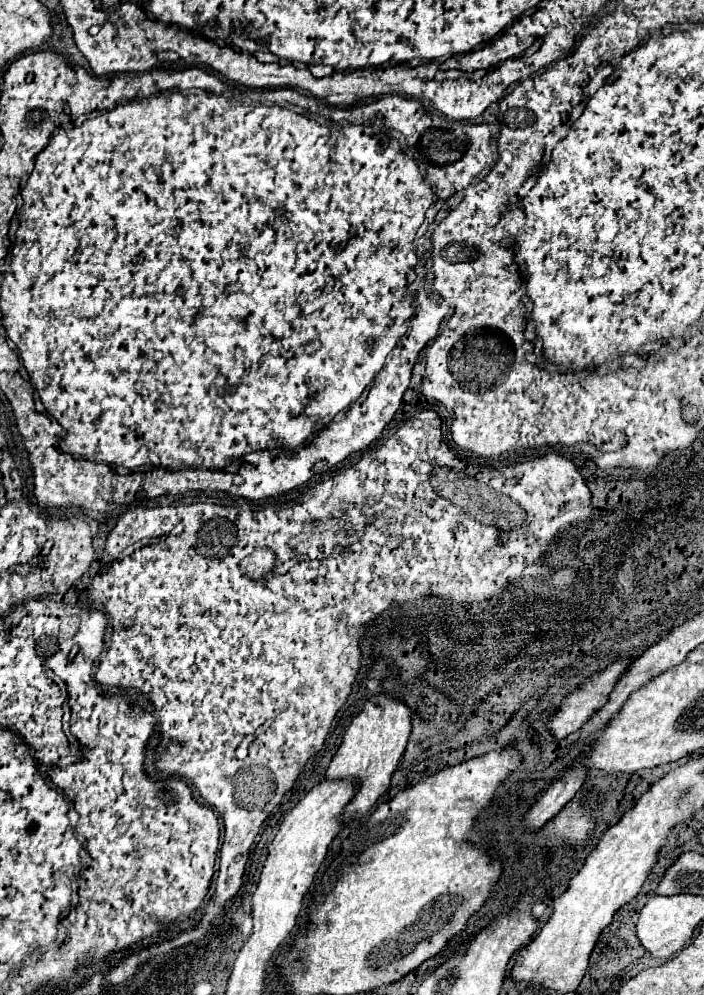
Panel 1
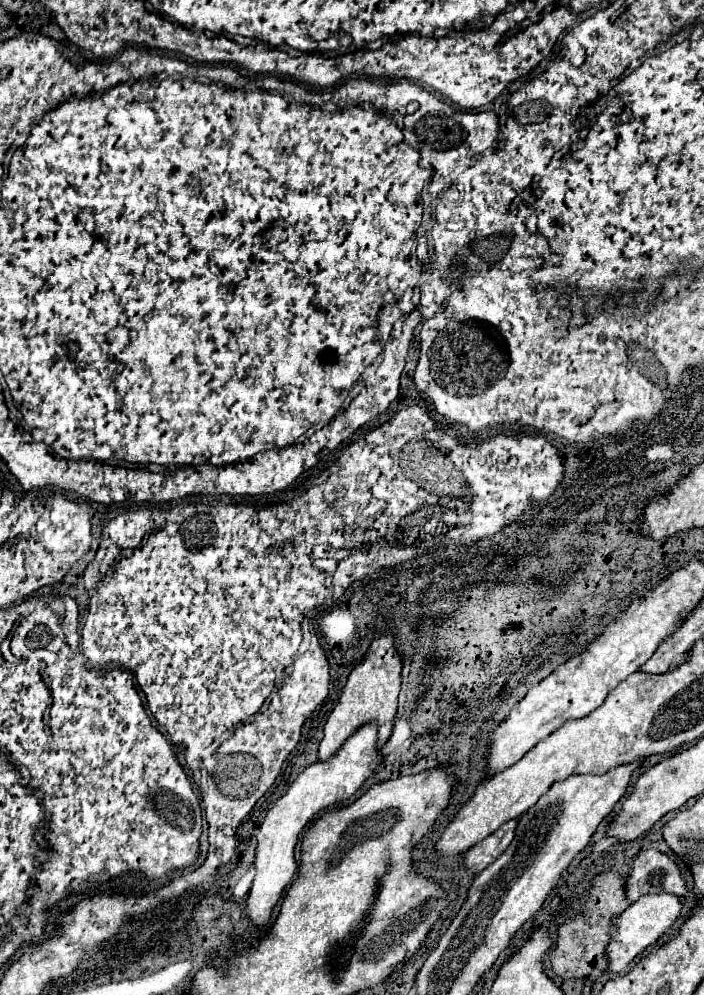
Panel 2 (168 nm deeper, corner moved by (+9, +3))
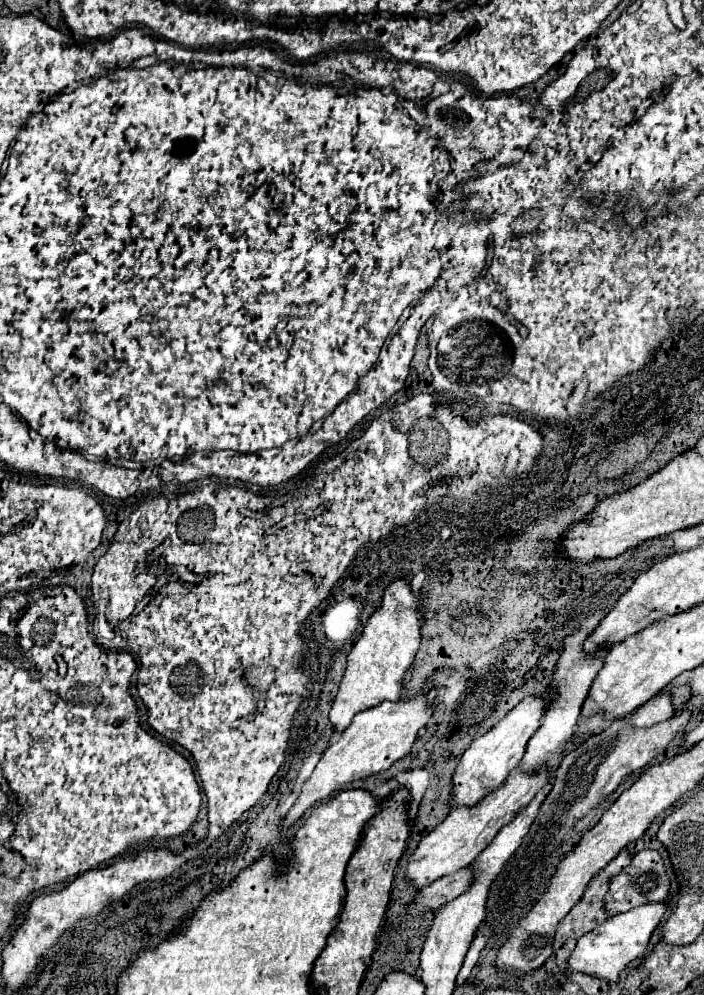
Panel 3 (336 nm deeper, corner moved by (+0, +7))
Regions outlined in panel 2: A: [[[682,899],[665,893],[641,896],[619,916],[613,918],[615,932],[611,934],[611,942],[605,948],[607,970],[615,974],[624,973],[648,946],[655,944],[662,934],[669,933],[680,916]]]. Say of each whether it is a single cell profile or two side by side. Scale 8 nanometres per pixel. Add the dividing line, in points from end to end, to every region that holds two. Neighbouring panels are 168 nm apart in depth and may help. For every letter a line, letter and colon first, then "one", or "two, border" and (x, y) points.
A: one

